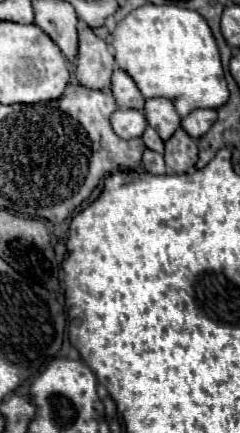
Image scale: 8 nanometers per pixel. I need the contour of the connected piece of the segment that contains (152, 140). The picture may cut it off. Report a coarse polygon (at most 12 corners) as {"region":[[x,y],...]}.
{"region":[[152,126],[144,130],[146,148],[164,152],[164,142]]}

